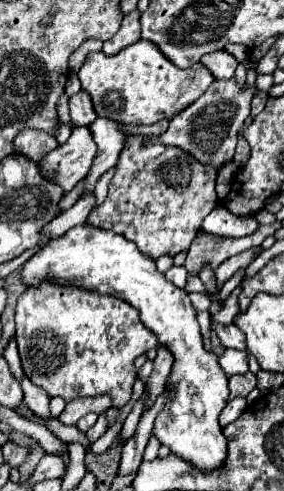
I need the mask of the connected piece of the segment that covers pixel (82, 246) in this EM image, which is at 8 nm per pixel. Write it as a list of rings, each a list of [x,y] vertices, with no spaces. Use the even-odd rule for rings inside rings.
[[[89,223],[77,225],[69,229],[65,235],[51,239],[47,245],[43,245],[31,259],[27,259],[21,265],[21,281],[25,287],[39,287],[41,283],[53,283],[53,285],[67,285],[67,287],[77,287],[85,291],[97,291],[101,295],[115,295],[119,299],[125,299],[129,305],[133,305],[141,313],[141,321],[147,329],[151,329],[159,343],[167,345],[173,355],[175,363],[169,375],[169,385],[171,385],[171,395],[165,405],[165,409],[157,415],[157,425],[153,429],[153,435],[171,449],[173,455],[181,457],[201,473],[213,473],[225,469],[227,461],[227,439],[221,431],[221,425],[217,421],[221,409],[225,407],[225,401],[229,401],[229,389],[227,389],[227,377],[221,371],[217,363],[217,355],[211,351],[203,349],[203,339],[199,333],[199,323],[197,323],[197,311],[193,309],[187,293],[173,283],[165,279],[163,273],[157,271],[155,261],[151,257],[145,257],[135,243],[127,241],[123,235],[117,235],[115,231],[105,231],[99,227],[93,227]]]

